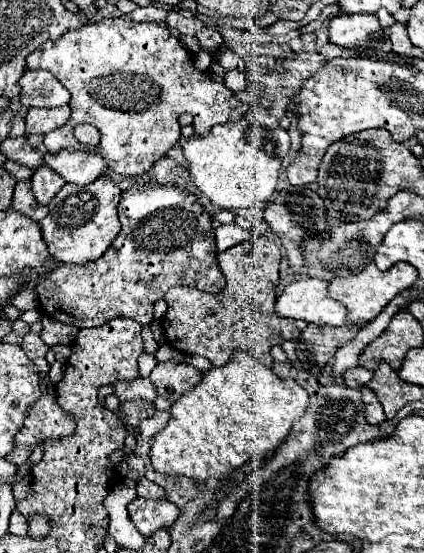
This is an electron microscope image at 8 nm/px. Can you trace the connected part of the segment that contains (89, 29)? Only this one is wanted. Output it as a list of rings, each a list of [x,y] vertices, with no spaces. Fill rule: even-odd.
[[[125,17],[117,19],[101,19],[93,25],[83,25],[81,29],[67,31],[57,41],[47,41],[31,55],[27,55],[27,69],[37,71],[45,69],[51,71],[63,87],[71,93],[71,117],[67,123],[44,136],[44,144],[51,151],[57,153],[61,149],[81,149],[99,153],[105,157],[107,167],[119,175],[141,175],[153,167],[153,163],[163,157],[181,135],[179,115],[191,113],[193,127],[197,135],[205,135],[213,125],[237,121],[241,113],[245,113],[245,105],[233,97],[223,83],[215,83],[209,79],[207,73],[197,71],[193,67],[193,57],[181,47],[179,39],[173,37],[167,23],[139,23]],[[77,125],[95,125],[101,133],[101,143],[95,149],[79,145],[73,135]]]

